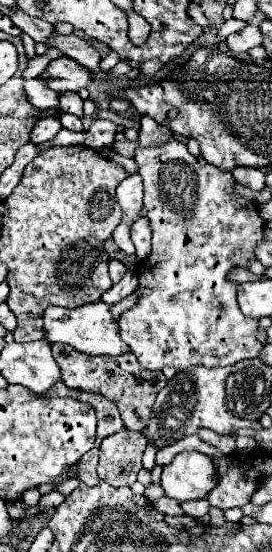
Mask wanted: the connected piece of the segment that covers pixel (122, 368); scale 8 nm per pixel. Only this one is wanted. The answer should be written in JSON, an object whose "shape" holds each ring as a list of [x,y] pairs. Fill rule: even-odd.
{"shape":[[[62,342],[52,344],[52,352],[62,370],[62,382],[68,388],[94,392],[94,394],[100,394],[100,396],[112,400],[118,406],[118,412],[120,412],[120,418],[122,418],[126,430],[140,432],[146,428],[150,414],[152,414],[152,404],[156,400],[156,394],[168,382],[162,372],[144,370],[140,366],[140,362],[136,362],[136,356],[132,352],[124,354],[124,356],[90,356],[90,354],[78,352],[72,346],[62,344]]]}

